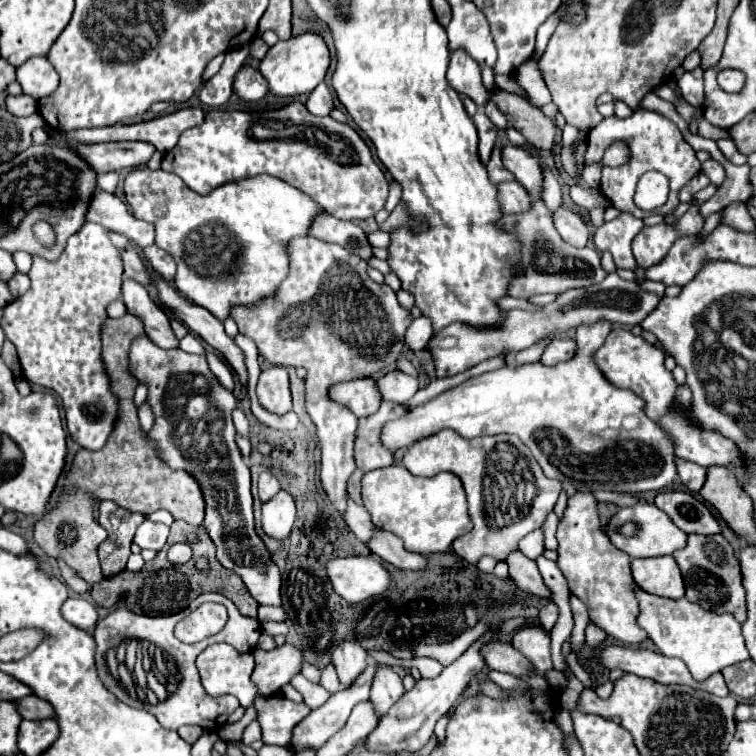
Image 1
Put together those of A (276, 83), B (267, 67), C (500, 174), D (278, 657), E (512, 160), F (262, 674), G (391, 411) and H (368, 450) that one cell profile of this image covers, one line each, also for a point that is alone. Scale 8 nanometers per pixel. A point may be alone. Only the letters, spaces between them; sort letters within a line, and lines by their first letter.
A B
C
D F
E
G H

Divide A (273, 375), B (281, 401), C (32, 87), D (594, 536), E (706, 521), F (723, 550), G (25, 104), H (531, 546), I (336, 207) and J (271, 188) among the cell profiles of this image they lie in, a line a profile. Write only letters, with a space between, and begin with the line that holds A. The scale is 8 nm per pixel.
A B
C
D
E
F
G
H
I
J

